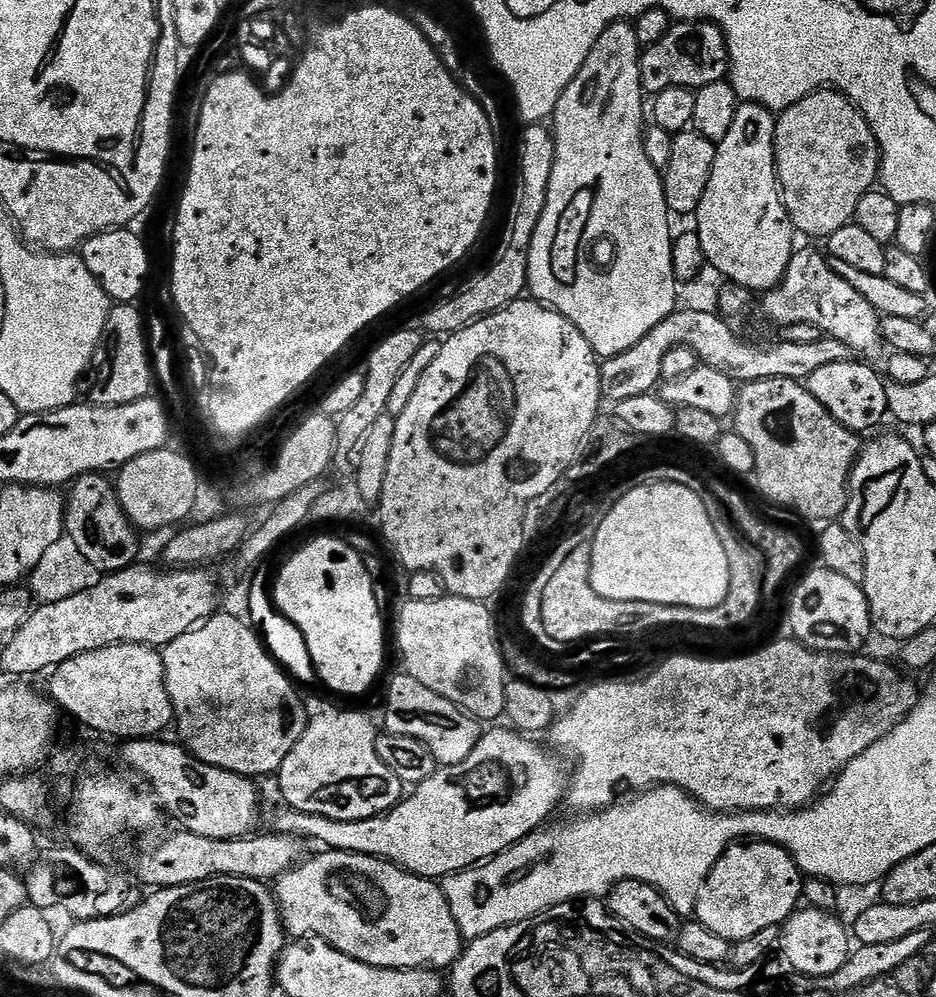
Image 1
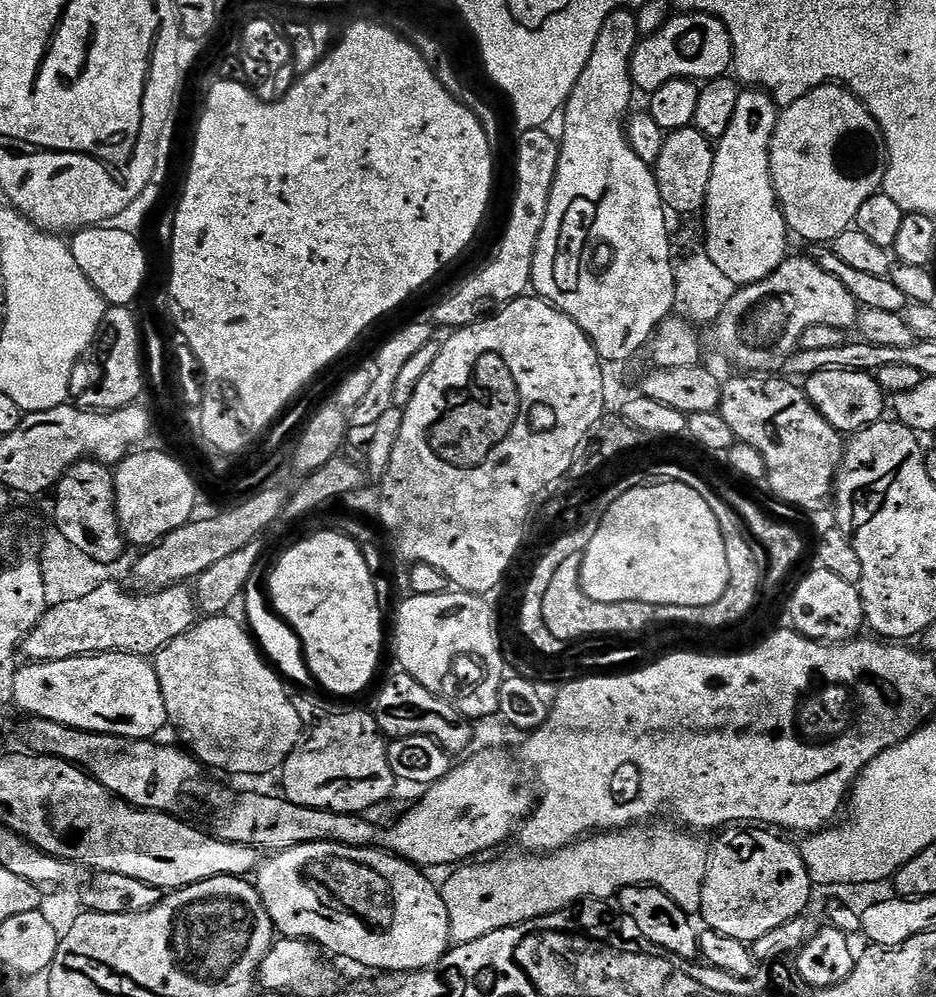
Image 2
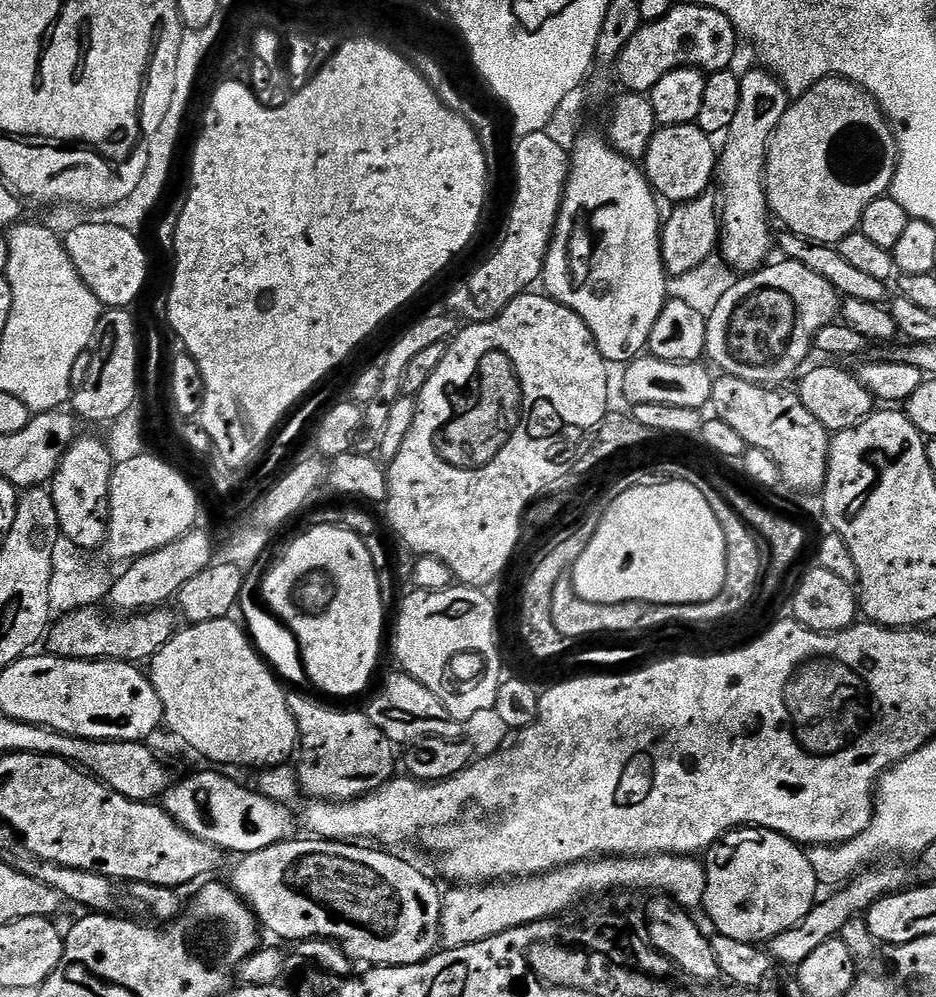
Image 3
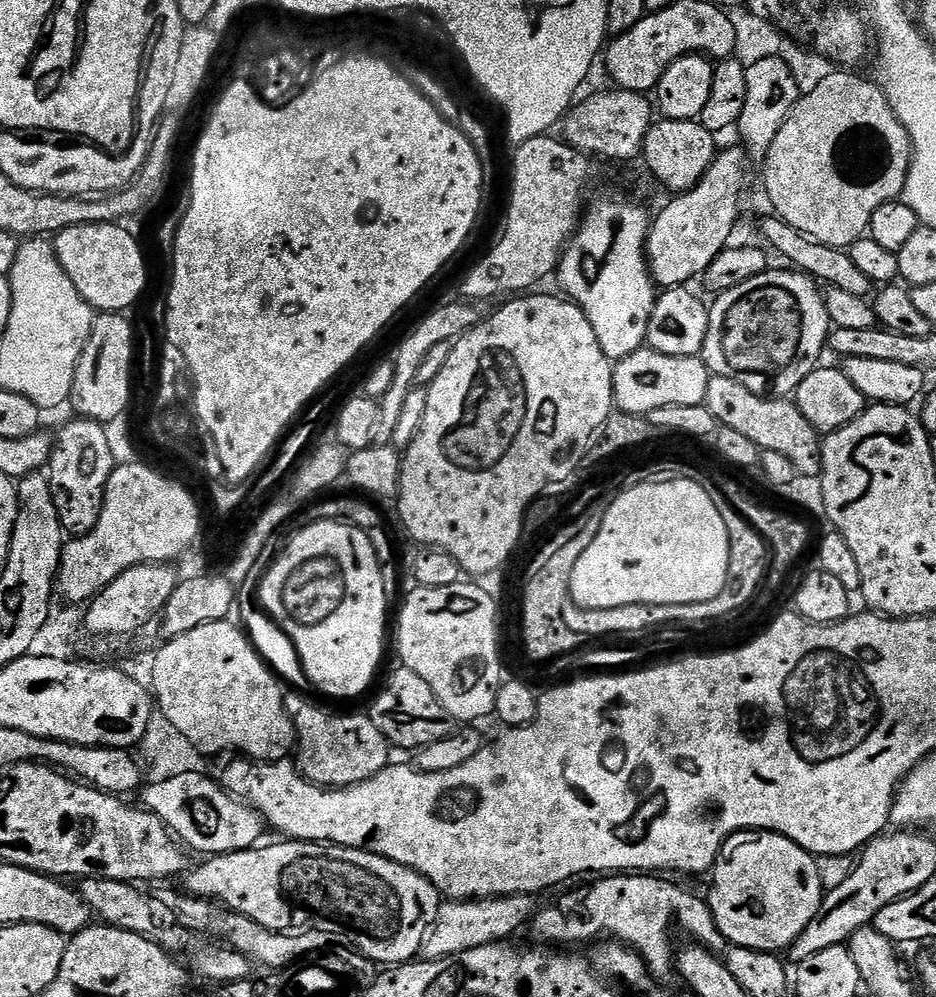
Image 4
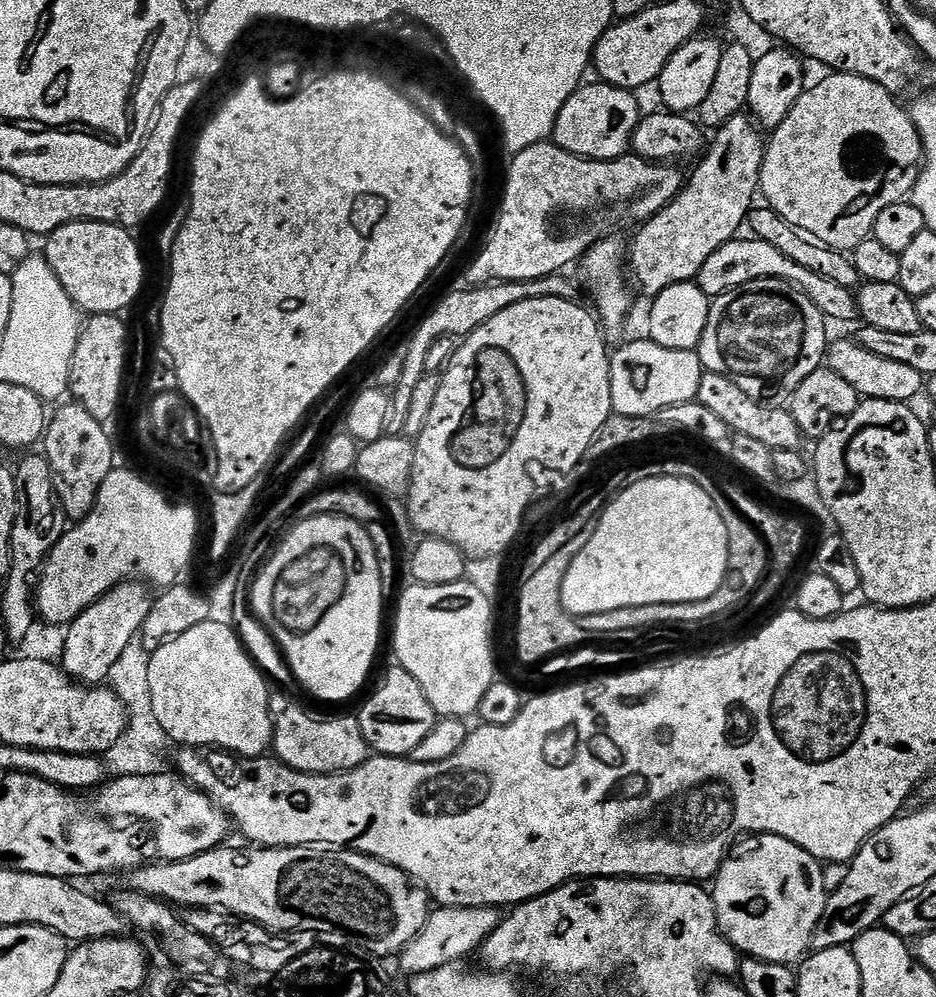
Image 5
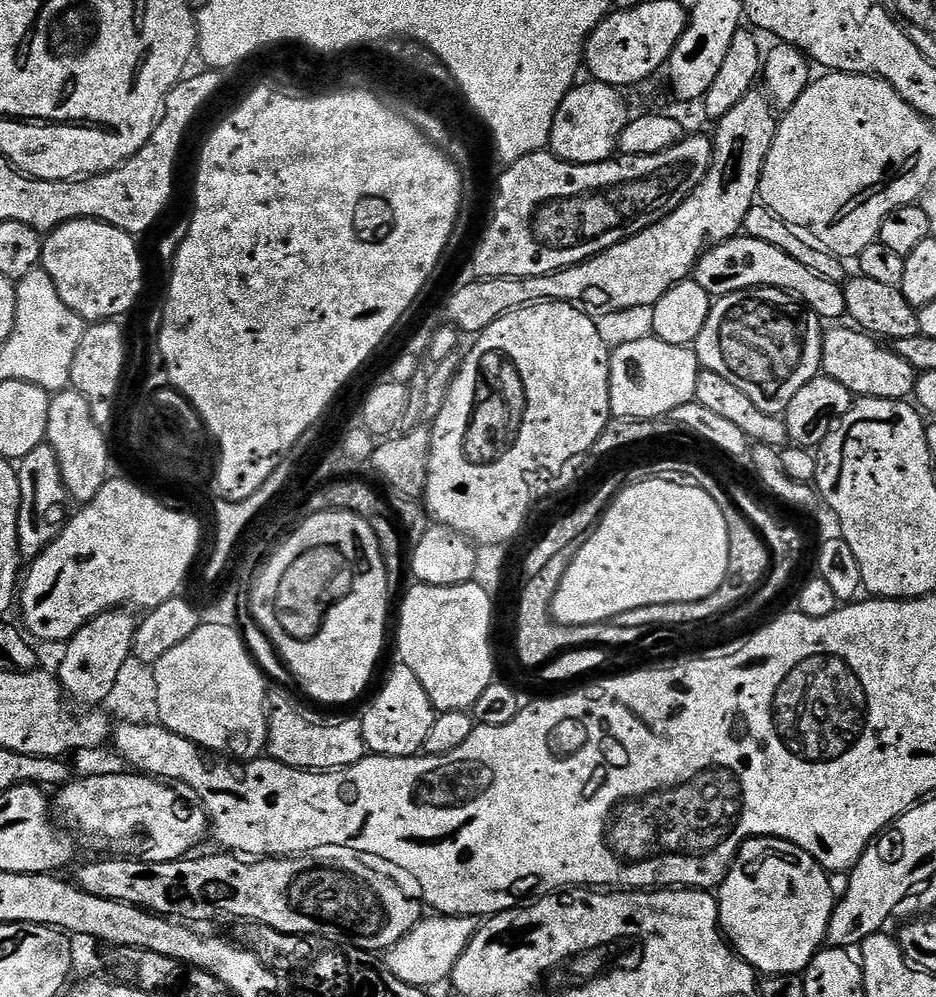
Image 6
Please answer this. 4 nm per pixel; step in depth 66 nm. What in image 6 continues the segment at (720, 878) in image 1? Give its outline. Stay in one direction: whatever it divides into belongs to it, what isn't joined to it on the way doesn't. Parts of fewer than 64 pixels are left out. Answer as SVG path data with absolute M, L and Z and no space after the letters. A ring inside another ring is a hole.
M757 836L743 844L732 869L718 889L720 931L737 956L764 976L795 976L803 973L817 952L825 947L834 907L834 884L829 873L810 854L785 840Z

